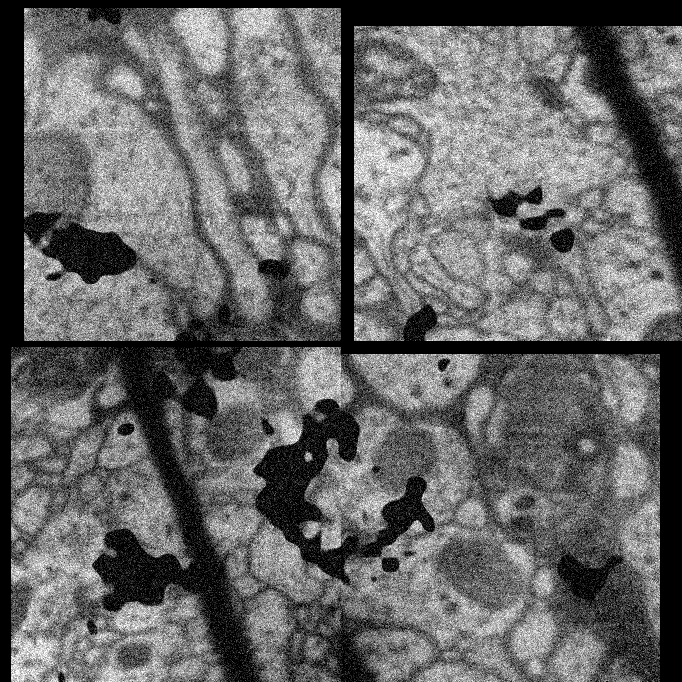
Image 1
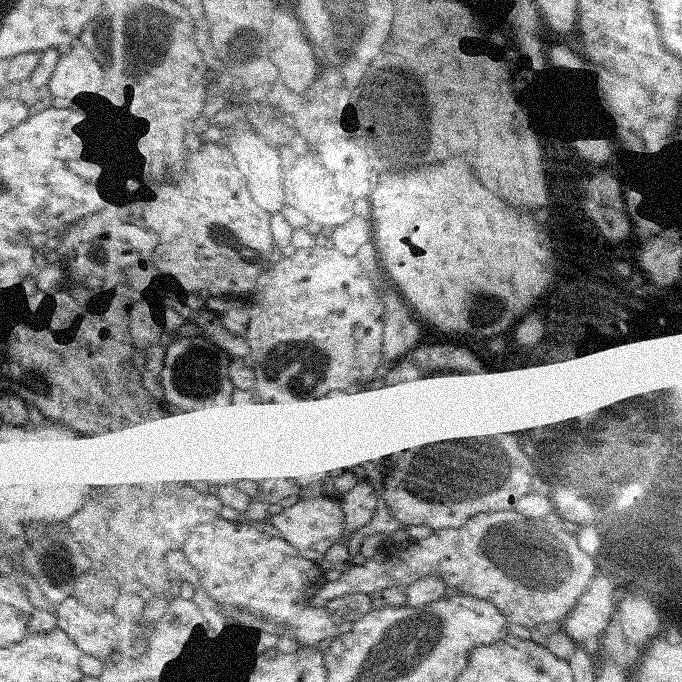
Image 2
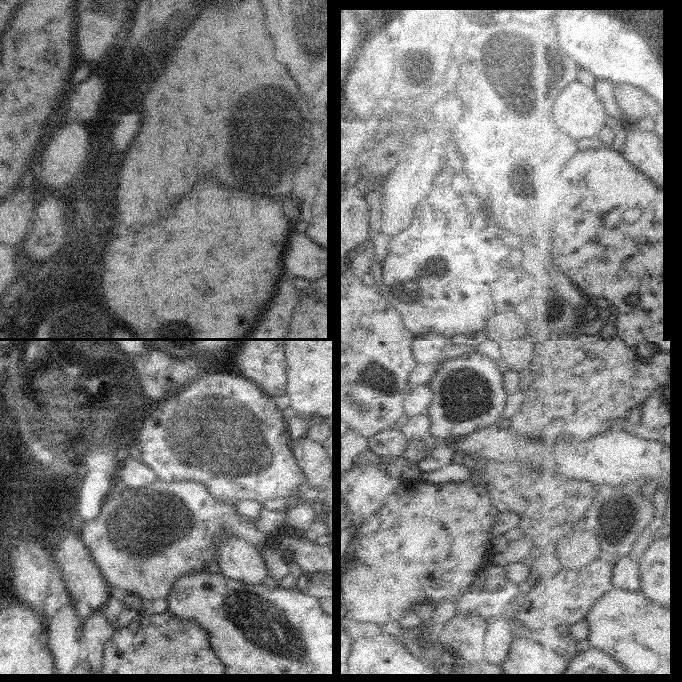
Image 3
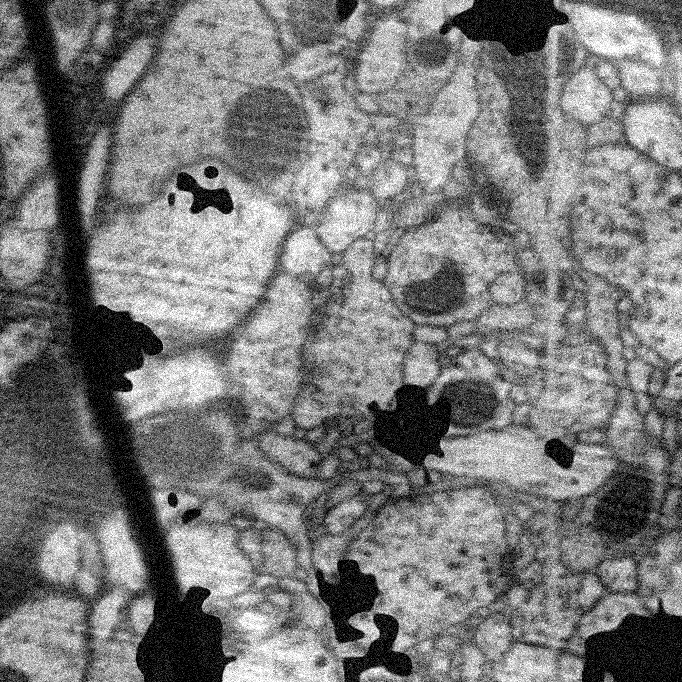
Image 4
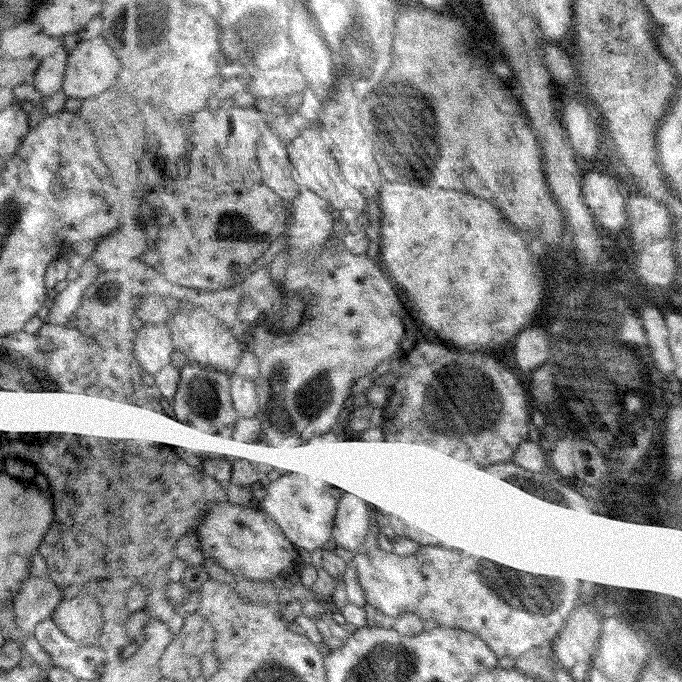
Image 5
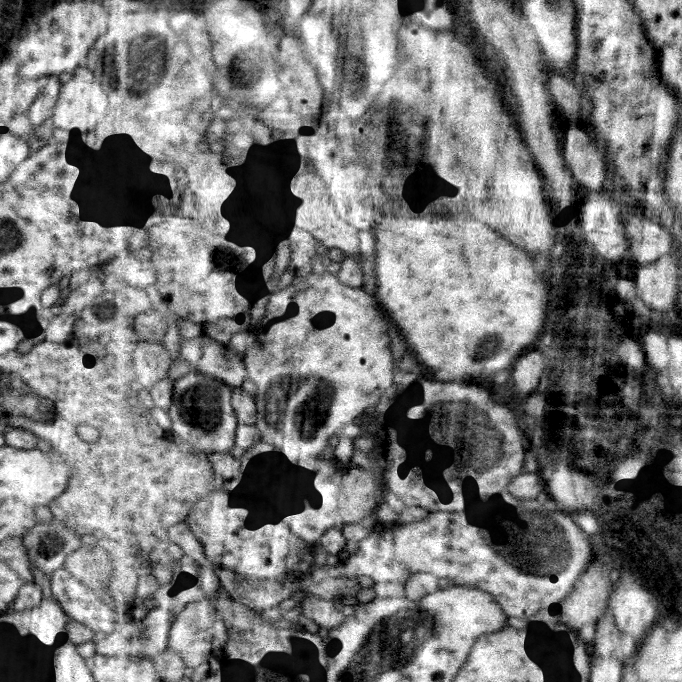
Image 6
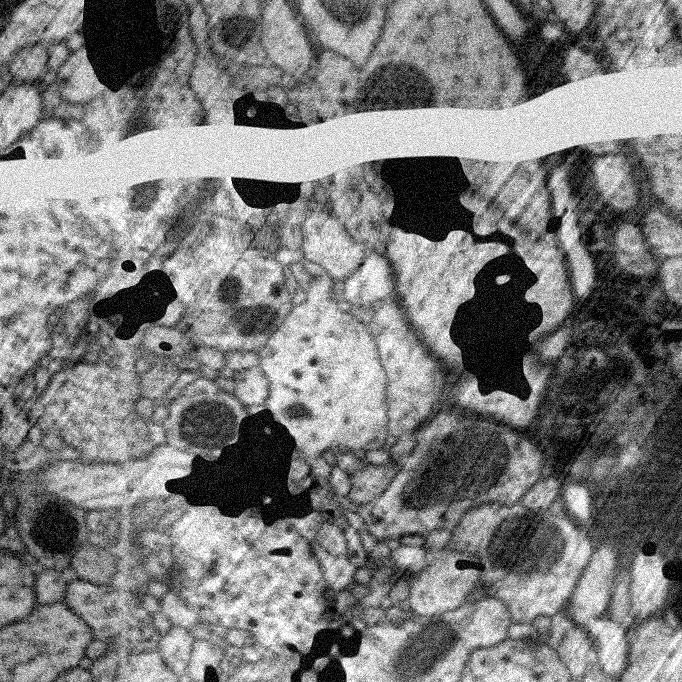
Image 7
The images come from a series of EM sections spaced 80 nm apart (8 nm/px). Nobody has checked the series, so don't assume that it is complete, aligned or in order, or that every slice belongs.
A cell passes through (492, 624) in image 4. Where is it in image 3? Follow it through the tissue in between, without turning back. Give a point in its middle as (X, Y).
(497, 640)

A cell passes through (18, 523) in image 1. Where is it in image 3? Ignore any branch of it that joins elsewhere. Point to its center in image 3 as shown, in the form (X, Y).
(648, 153)

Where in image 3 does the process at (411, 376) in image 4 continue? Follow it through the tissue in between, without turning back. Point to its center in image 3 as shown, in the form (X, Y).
(427, 347)

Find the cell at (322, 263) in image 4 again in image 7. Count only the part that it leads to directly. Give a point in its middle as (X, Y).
(374, 282)

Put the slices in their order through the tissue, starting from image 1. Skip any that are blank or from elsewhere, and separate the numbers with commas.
1, 5, 6, 2, 3, 7, 4

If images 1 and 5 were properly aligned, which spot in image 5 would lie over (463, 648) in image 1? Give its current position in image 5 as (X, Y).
(514, 660)

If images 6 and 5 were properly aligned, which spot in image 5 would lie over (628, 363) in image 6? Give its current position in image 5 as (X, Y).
(633, 339)

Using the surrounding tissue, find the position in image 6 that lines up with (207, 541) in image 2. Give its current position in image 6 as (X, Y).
(202, 513)

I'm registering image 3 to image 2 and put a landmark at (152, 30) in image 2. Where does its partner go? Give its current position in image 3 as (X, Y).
(506, 60)

